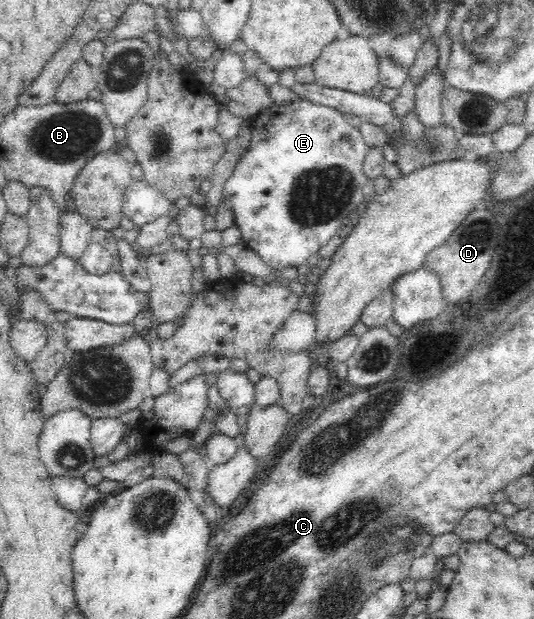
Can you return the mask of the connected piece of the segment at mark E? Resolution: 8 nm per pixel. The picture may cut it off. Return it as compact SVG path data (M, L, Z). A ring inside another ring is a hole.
M296 99L290 104L277 105L262 109L253 118L250 118L252 125L251 139L249 140L246 152L238 160L232 174L224 184L224 198L230 201L232 211L235 216L235 225L242 233L241 242L248 248L251 248L266 265L270 268L282 272L285 268L294 268L304 265L310 256L315 255L322 246L329 244L329 241L337 234L338 230L346 224L348 216L353 213L364 200L362 188L366 184L366 175L363 171L363 162L369 151L369 146L362 138L362 133L357 124L344 113L335 108L328 108L321 104L312 104L309 100Z

